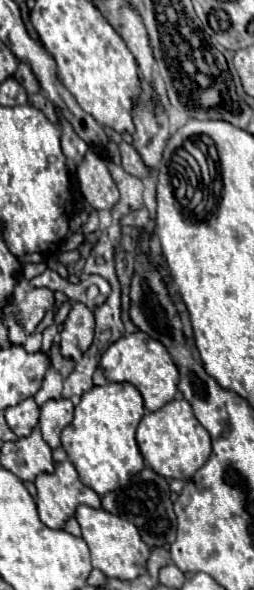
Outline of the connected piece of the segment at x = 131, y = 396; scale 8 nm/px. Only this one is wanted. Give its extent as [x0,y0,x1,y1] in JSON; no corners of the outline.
[61,384,145,496]

